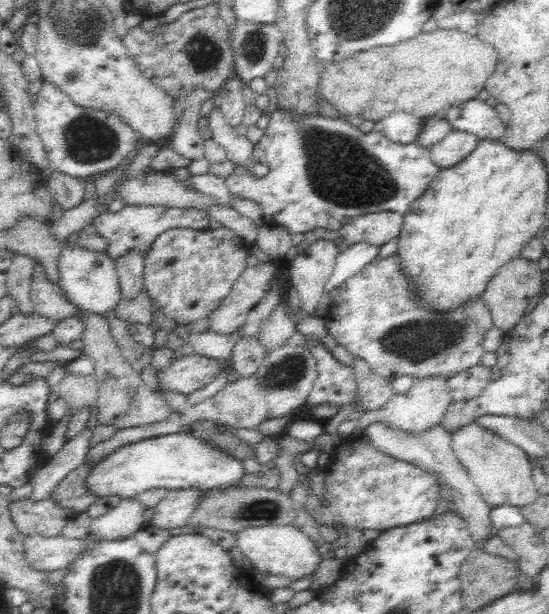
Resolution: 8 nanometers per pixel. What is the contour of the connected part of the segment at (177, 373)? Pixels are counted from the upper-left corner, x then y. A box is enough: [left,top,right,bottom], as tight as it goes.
[157,353,222,396]

